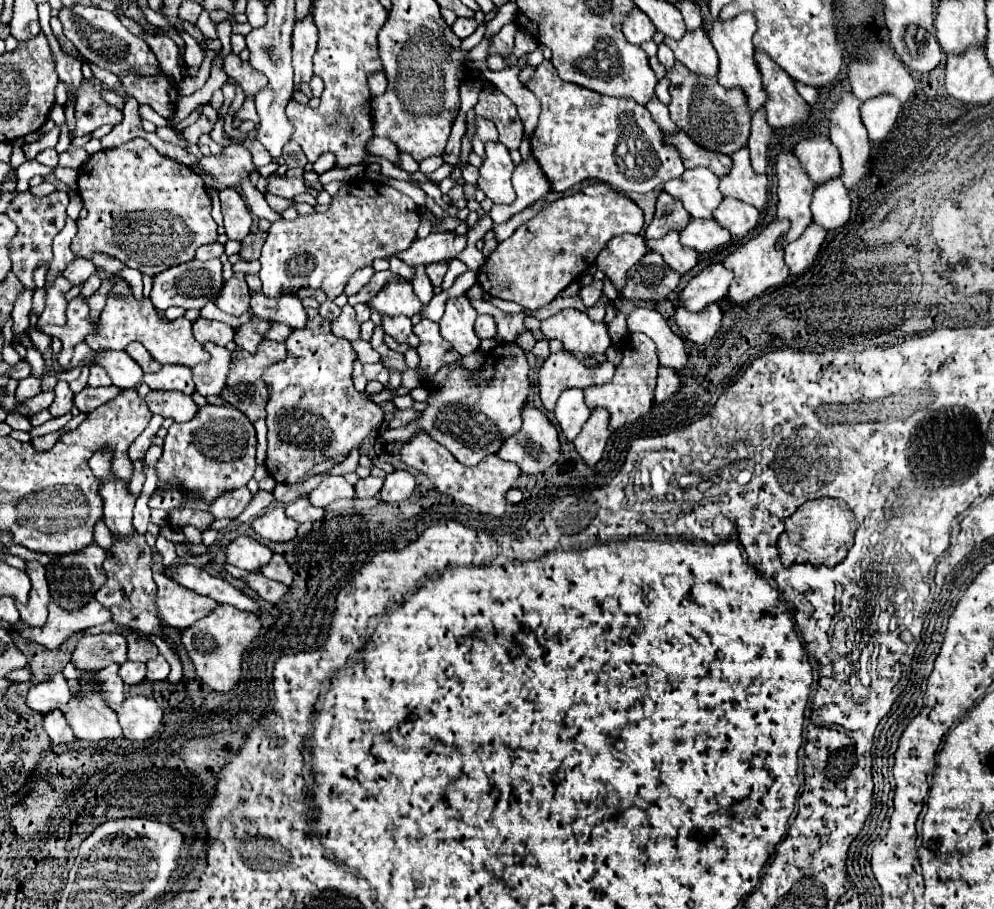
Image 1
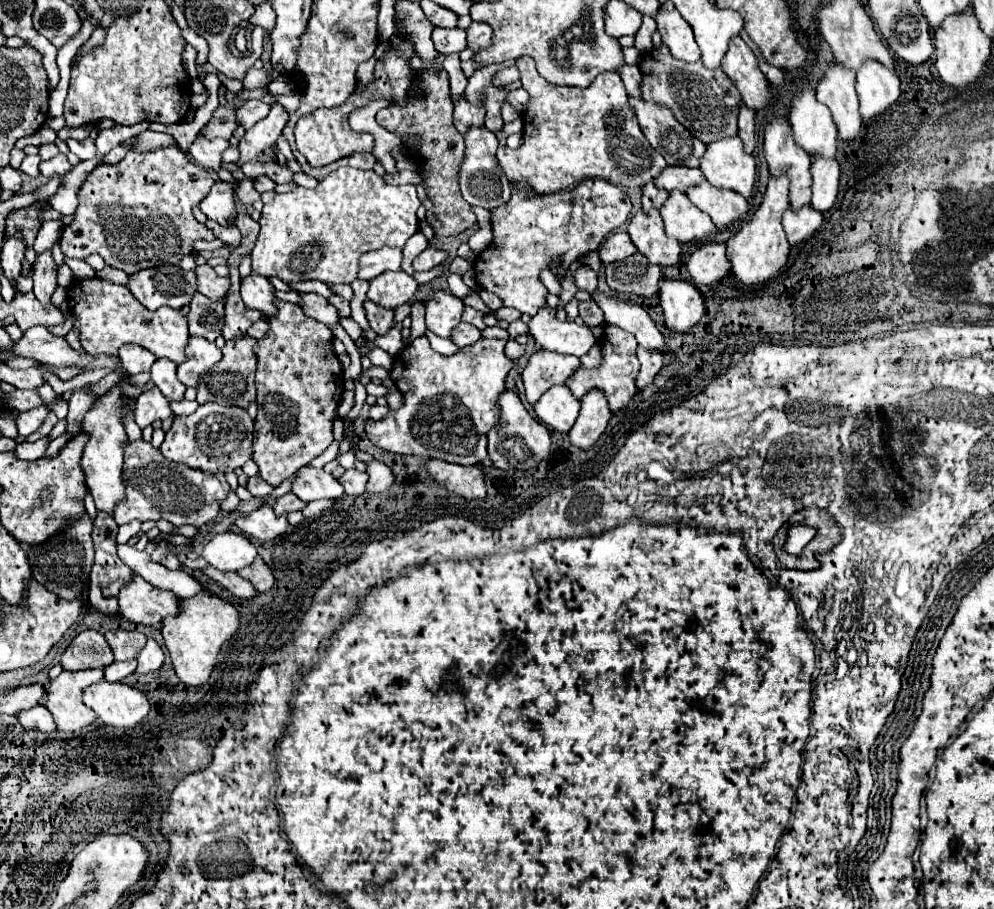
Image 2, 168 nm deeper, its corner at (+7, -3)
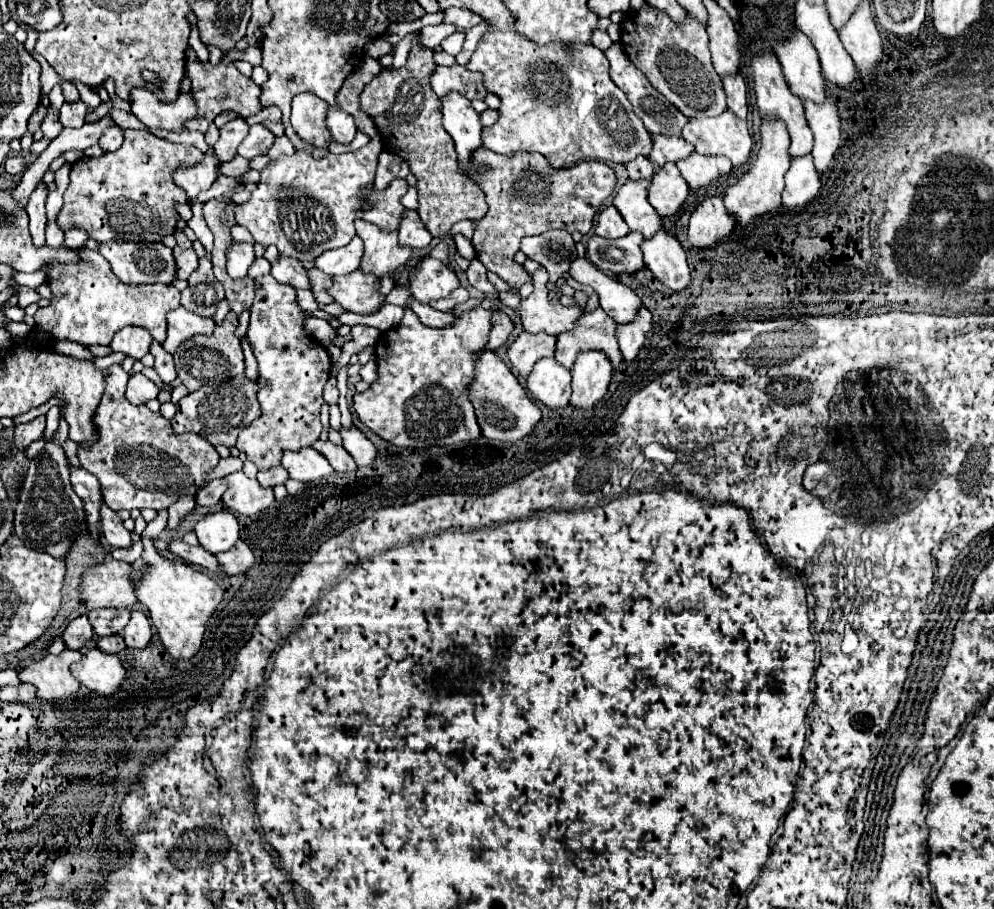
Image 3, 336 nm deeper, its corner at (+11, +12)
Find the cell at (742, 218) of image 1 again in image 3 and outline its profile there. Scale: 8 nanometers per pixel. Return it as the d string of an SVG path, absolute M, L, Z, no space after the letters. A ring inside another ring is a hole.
M693 152L689 158L679 160L677 168L681 170L681 176L687 180L687 184L697 190L717 182L721 176L729 176L733 166L725 156L701 156Z

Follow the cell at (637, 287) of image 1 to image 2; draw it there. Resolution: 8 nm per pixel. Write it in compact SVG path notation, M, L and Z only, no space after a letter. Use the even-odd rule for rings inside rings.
M635 253L623 261L605 265L607 285L619 293L633 293L641 297L653 297L659 293L659 281L663 279L663 269L649 263L645 255Z

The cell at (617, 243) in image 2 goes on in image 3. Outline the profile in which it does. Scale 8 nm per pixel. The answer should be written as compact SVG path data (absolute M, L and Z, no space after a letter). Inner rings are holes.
M607 204L599 214L599 220L597 220L597 226L595 226L595 234L601 236L601 238L623 238L629 232L631 230L625 224L623 216L617 212L617 208L613 204Z

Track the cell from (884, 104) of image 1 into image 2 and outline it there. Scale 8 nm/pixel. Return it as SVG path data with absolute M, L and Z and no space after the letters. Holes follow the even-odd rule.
M865 61L857 71L859 113L863 121L871 121L887 111L899 99L899 79L893 71L877 61Z

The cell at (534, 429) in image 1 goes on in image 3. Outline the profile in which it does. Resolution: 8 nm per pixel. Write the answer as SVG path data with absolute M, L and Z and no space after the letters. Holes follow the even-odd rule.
M491 350L477 352L475 380L469 384L469 396L473 400L473 408L475 408L475 416L481 426L481 432L487 440L517 442L523 436L531 434L535 424L541 420L541 410L537 408L537 404L527 396L517 376Z

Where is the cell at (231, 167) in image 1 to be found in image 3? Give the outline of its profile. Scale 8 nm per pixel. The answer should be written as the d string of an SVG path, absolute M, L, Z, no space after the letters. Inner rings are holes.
M133 88L129 106L145 126L167 130L183 130L183 124L195 114L195 102L189 94L181 94L177 100L161 104L161 100L157 100L157 96L149 92L149 88Z

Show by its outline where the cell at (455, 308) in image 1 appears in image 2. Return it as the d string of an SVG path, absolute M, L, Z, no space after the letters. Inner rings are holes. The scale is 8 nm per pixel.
M443 289L435 291L427 299L427 329L443 339L451 339L451 331L461 323L463 315L463 301Z

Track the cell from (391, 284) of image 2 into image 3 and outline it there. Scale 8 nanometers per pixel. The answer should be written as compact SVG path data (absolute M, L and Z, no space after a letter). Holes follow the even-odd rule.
M357 220L355 230L365 244L361 258L363 272L371 272L375 276L397 272L411 258L411 248L399 246L397 232L381 232L377 224L369 224L367 220Z

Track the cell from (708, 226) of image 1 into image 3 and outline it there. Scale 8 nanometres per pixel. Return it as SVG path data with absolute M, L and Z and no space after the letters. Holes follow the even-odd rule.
M665 164L653 172L649 182L649 204L659 216L671 216L683 208L691 194L689 184L679 174L675 164Z

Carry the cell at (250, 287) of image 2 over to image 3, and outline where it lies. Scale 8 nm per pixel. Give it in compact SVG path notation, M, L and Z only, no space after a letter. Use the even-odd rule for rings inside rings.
M231 240L231 246L229 246L227 254L229 254L229 276L231 278L245 278L247 276L247 268L255 260L253 246L249 242Z

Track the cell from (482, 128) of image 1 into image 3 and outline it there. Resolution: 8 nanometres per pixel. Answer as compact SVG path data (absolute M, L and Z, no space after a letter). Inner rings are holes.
M437 66L431 76L433 90L439 98L447 96L447 92L457 90L469 100L483 100L487 90L483 86L483 76L477 72L469 72L465 66Z

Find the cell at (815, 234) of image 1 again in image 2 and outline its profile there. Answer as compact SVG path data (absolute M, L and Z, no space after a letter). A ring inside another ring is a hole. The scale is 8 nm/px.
M805 205L801 211L787 209L783 215L783 227L787 233L787 241L791 247L799 245L801 241L813 237L813 233L821 225L821 213L811 209L811 205Z

